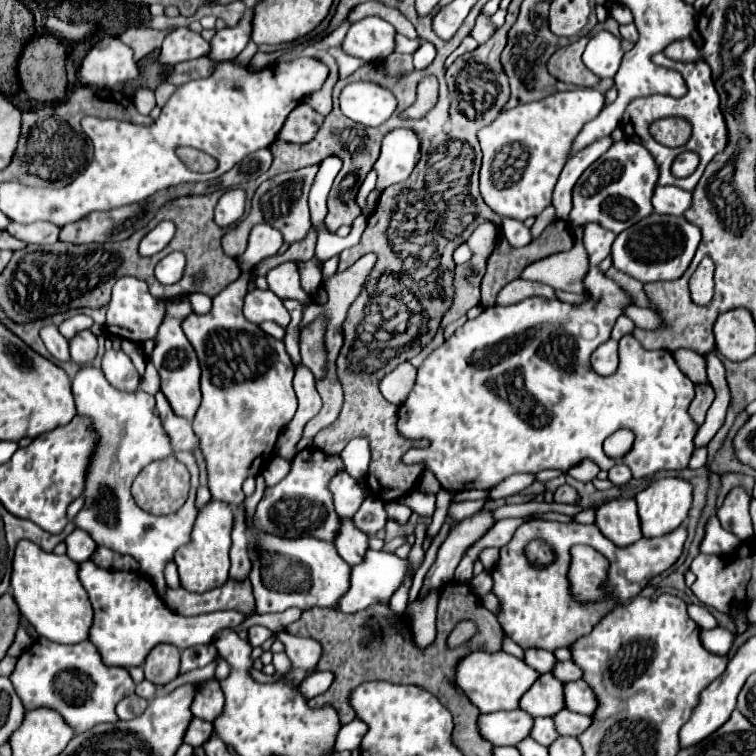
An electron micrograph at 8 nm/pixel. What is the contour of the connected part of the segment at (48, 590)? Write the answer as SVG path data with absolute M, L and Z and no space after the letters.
M20 541L12 563L10 587L20 613L40 637L56 643L88 641L94 609L86 597L86 591L82 589L82 583L78 581L78 563L74 563L68 555L46 553L32 541Z

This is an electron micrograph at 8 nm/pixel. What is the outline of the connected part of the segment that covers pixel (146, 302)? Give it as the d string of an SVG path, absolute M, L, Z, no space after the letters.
M122 277L116 281L116 285L112 289L112 299L108 303L108 315L106 315L108 333L128 339L132 343L144 343L144 341L156 337L162 317L164 317L164 301L154 299L148 291L148 285L142 279Z

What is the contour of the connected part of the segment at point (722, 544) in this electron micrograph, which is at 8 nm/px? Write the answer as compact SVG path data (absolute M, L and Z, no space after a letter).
M712 515L706 523L706 533L704 539L700 543L700 553L714 553L714 555L730 555L734 553L734 549L738 547L740 539L736 539L736 535L732 535L730 531L726 531L718 517Z

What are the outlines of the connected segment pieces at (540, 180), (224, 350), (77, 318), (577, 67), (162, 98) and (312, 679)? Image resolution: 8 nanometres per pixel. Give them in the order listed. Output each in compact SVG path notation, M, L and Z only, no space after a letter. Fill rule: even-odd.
M572 89L564 93L554 93L546 99L518 105L510 111L502 111L490 125L486 125L480 133L482 145L482 169L480 169L480 193L488 207L500 217L510 217L524 221L526 217L536 217L552 203L552 189L558 181L558 175L568 159L570 143L584 123L594 119L604 105L604 95L596 89Z
M242 271L240 279L214 297L210 313L194 313L182 323L202 365L202 405L192 421L192 429L200 439L200 449L204 449L212 501L226 501L232 507L244 501L242 483L248 477L256 477L260 467L270 461L278 435L298 409L292 387L294 363L282 341L266 335L242 315L246 293L248 273ZM256 459L262 459L260 467L254 465Z
M78 313L78 315L74 315L74 317L70 317L70 319L66 319L62 325L60 325L60 333L66 337L66 339L70 339L70 337L74 337L76 333L80 333L80 331L84 331L84 329L90 329L92 327L92 317L88 317L88 315L84 315L84 313Z
M588 37L578 39L576 43L558 49L548 60L548 71L552 77L564 83L580 85L580 87L594 87L600 83L600 77L590 73L586 65L582 63L582 53L588 43Z
M162 83L162 85L158 85L158 89L156 89L156 105L162 107L162 105L170 99L170 95L172 95L174 91L176 91L176 87L170 85L170 83Z
M318 671L318 673L314 673L314 675L304 679L300 689L302 689L302 693L308 699L312 699L312 697L324 693L332 685L332 681L334 681L334 673L330 673L330 671Z

